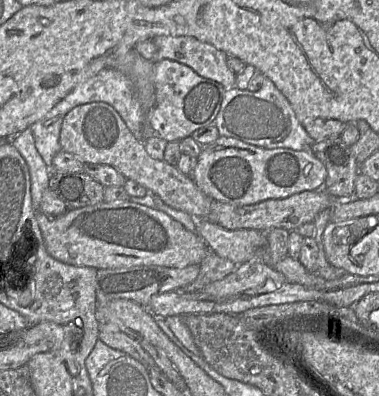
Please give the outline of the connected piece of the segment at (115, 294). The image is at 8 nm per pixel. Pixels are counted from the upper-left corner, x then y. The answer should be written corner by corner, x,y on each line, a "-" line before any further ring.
190,265
184,268
170,268
162,266
133,266
133,267
120,267
105,270
97,270
96,276
96,299
97,299
97,313
98,305
105,305
111,301
124,299
131,300
142,307
148,309
151,298
154,295
173,292
176,290
183,290
188,284
193,282
200,271
199,265

